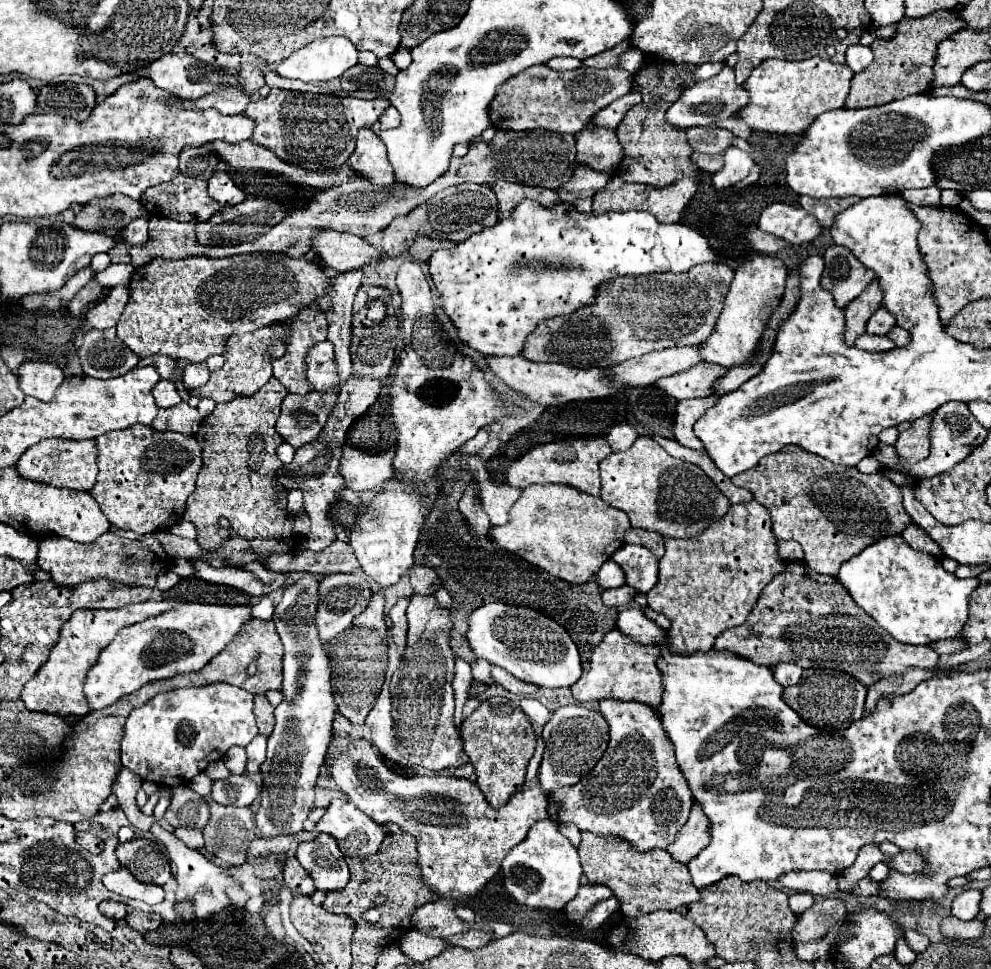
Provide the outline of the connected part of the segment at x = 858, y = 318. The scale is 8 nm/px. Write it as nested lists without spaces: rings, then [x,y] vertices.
[[[870,282],[870,286],[866,288],[866,292],[862,296],[858,296],[854,302],[850,302],[850,306],[844,308],[844,318],[846,318],[846,334],[844,334],[844,342],[846,346],[854,346],[854,340],[864,334],[864,326],[866,320],[880,308],[882,302],[882,292],[878,282]]]

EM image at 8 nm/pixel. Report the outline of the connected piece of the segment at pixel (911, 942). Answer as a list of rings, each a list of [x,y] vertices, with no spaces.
[[[908,930],[908,946],[914,950],[914,952],[922,952],[926,950],[930,944],[930,940],[922,934],[918,934],[916,930]]]

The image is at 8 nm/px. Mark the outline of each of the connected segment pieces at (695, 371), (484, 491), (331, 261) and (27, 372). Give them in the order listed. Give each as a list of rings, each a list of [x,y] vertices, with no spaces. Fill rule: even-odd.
[[[700,362],[694,368],[660,378],[654,382],[654,386],[662,388],[666,394],[670,394],[676,400],[686,400],[686,398],[704,398],[710,396],[714,382],[726,374],[726,366],[710,366],[708,362]]]
[[[476,456],[470,458],[468,470],[472,470],[474,480],[478,482],[480,498],[482,498],[484,510],[486,510],[488,516],[490,516],[490,524],[492,524],[492,526],[502,526],[502,524],[510,518],[510,508],[512,508],[514,502],[520,498],[522,488],[514,488],[514,486],[508,486],[508,484],[496,486],[496,484],[490,480],[484,464],[482,464]]]
[[[318,230],[314,234],[310,250],[324,260],[324,264],[344,272],[380,262],[380,254],[372,244],[354,234],[342,234],[332,230]]]
[[[24,362],[18,368],[18,378],[20,378],[20,388],[24,394],[34,396],[42,402],[52,402],[65,376],[63,370],[56,364]]]

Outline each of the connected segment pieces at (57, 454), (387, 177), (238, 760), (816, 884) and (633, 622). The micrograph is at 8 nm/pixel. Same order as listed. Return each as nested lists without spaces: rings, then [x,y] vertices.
[[[46,440],[30,446],[22,454],[22,458],[16,462],[18,472],[34,482],[46,482],[56,488],[72,488],[72,490],[84,490],[90,492],[94,488],[96,476],[98,476],[98,446],[96,440],[90,442],[70,442],[70,440]]]
[[[372,128],[358,130],[356,150],[350,156],[350,166],[374,184],[386,186],[394,182],[394,172],[388,162],[386,146]]]
[[[232,746],[224,755],[223,762],[232,774],[243,774],[246,770],[247,755],[244,747]]]
[[[788,872],[778,878],[782,886],[794,892],[808,892],[814,896],[830,896],[838,890],[836,876],[830,872]]]
[[[628,608],[628,610],[618,612],[616,626],[620,632],[624,632],[626,636],[630,636],[632,640],[640,644],[662,642],[662,636],[664,636],[664,630],[658,628],[652,620],[648,620],[644,612],[638,608]]]

